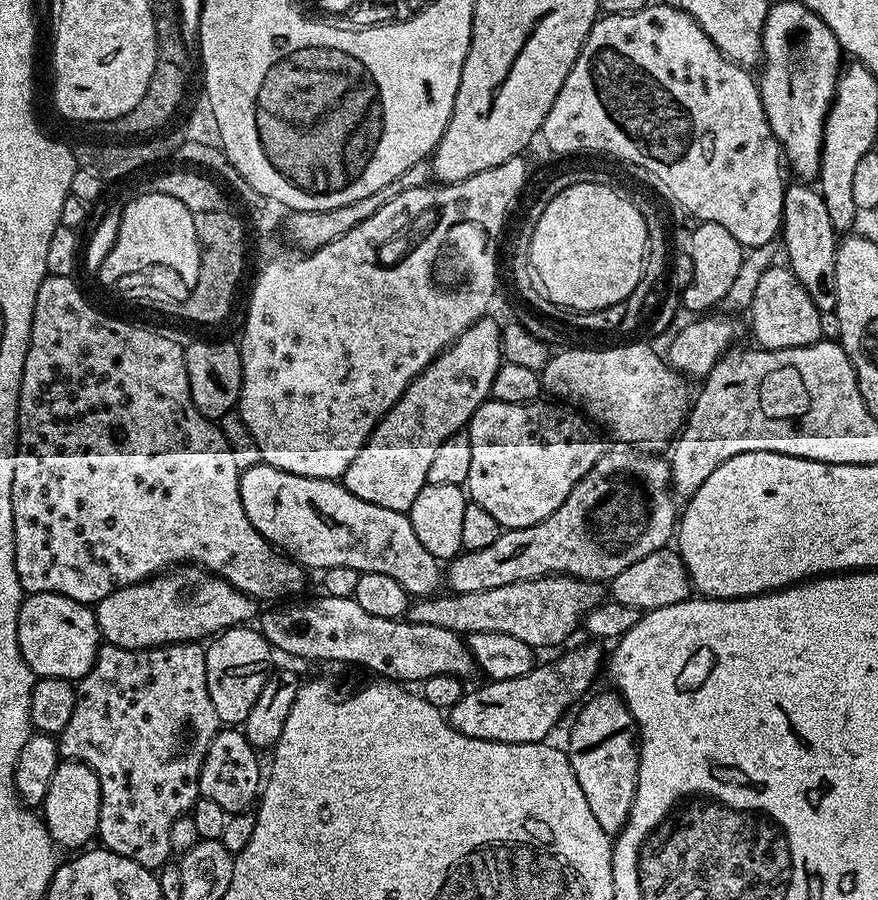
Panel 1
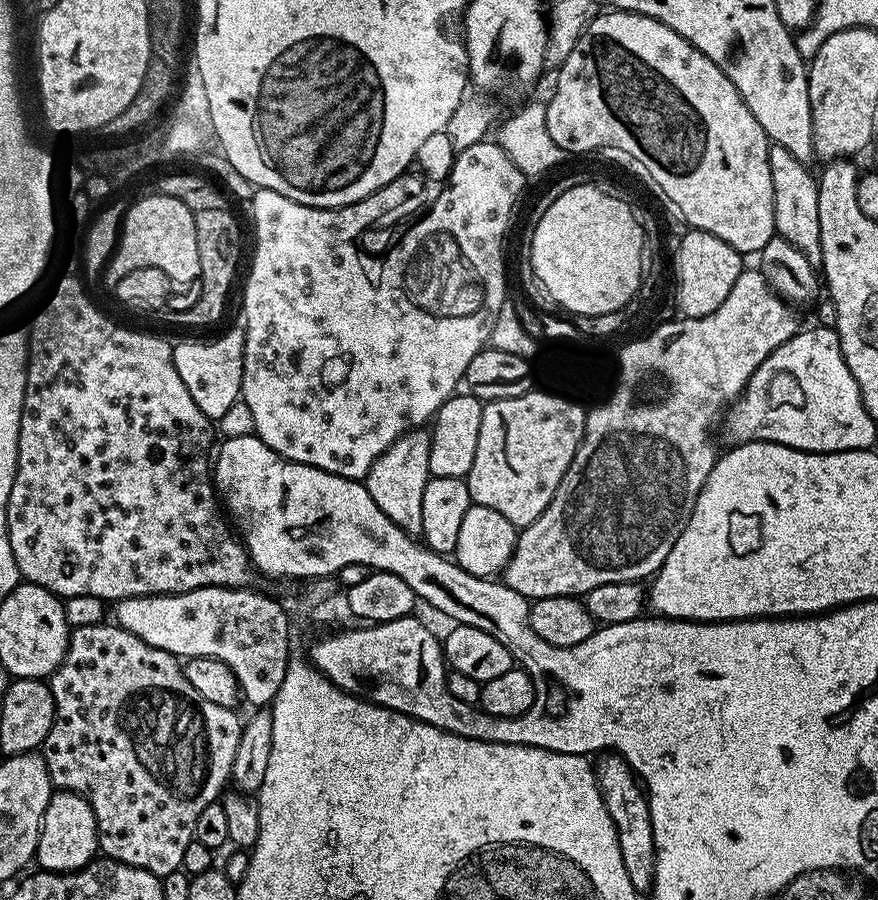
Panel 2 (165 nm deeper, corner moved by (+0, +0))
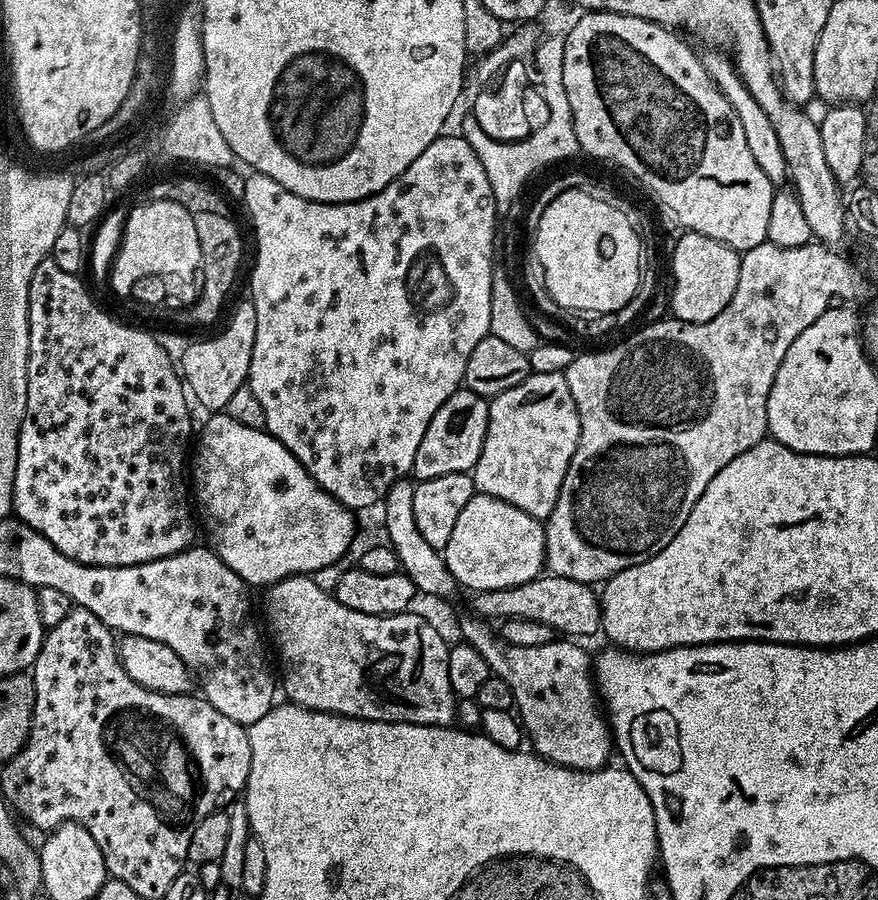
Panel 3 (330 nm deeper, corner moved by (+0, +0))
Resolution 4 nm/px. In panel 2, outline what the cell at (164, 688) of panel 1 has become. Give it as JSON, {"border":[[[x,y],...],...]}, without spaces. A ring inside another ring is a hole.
{"border":[[[105,622],[94,626],[78,626],[68,633],[68,645],[62,662],[52,672],[47,681],[48,689],[54,694],[54,726],[50,726],[50,734],[46,734],[42,745],[42,755],[46,770],[52,779],[53,789],[62,792],[73,792],[82,798],[94,810],[96,819],[96,835],[98,848],[109,860],[117,860],[126,866],[138,866],[150,874],[161,878],[172,872],[181,871],[182,854],[186,854],[186,846],[194,839],[195,822],[202,810],[209,804],[219,801],[222,793],[229,787],[232,767],[234,766],[234,750],[238,750],[242,720],[235,715],[233,709],[218,706],[202,698],[194,686],[186,679],[181,657],[170,654],[166,650],[158,650],[142,638],[130,634],[130,630],[120,627],[115,622]]]}

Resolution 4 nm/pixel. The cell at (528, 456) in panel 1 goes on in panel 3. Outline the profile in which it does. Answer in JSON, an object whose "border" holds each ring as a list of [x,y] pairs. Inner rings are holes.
{"border":[[[563,371],[533,372],[514,390],[491,397],[482,454],[470,473],[477,493],[510,502],[535,520],[547,521],[558,502],[562,478],[566,478],[579,437],[580,415]]]}

